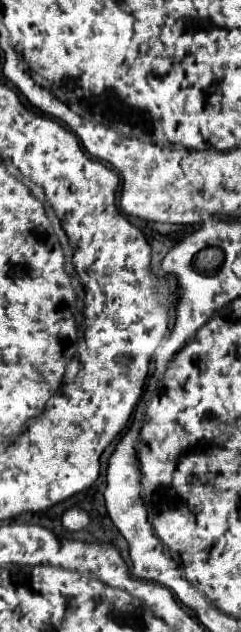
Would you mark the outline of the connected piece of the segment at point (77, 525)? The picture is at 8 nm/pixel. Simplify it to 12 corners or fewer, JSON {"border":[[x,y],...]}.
{"border":[[81,508],[63,512],[63,526],[77,532],[89,524],[89,514]]}

